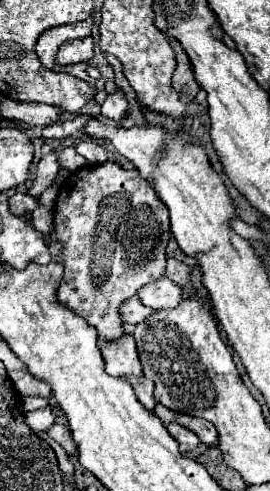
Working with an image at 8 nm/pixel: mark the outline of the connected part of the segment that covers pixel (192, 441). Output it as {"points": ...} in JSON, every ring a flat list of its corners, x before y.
{"points":[[169,423,169,425,167,425,167,431,171,433,171,437,175,437,175,439,177,439,177,443,179,443,179,447,181,447,181,451,193,451,193,449,199,445,197,435,195,435,193,431,189,431,189,429,181,427,179,423]]}

